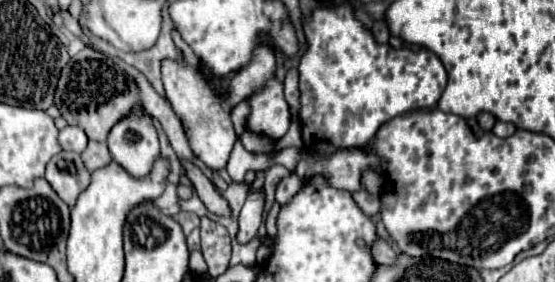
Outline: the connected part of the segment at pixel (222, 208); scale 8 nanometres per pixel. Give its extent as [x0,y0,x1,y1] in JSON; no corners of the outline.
[183,162,229,216]

